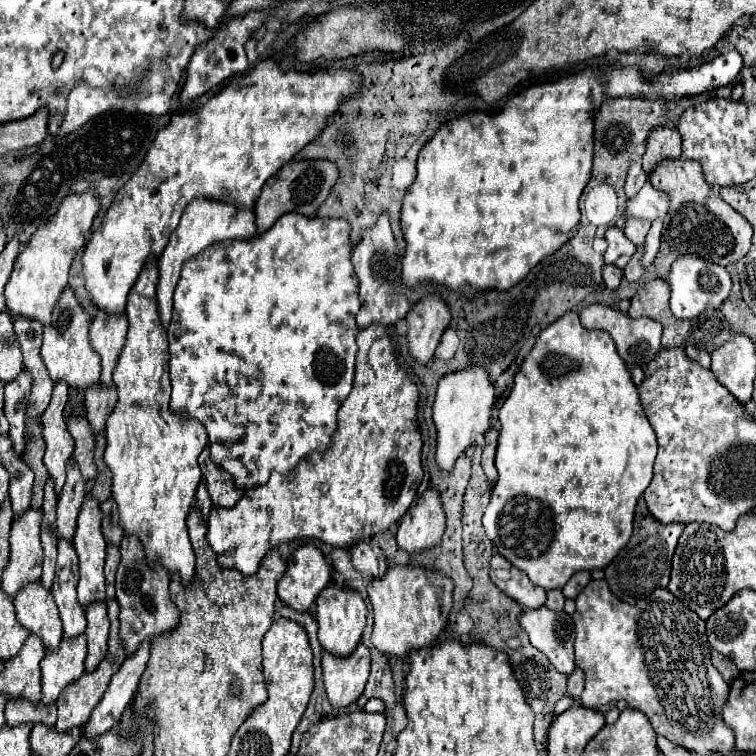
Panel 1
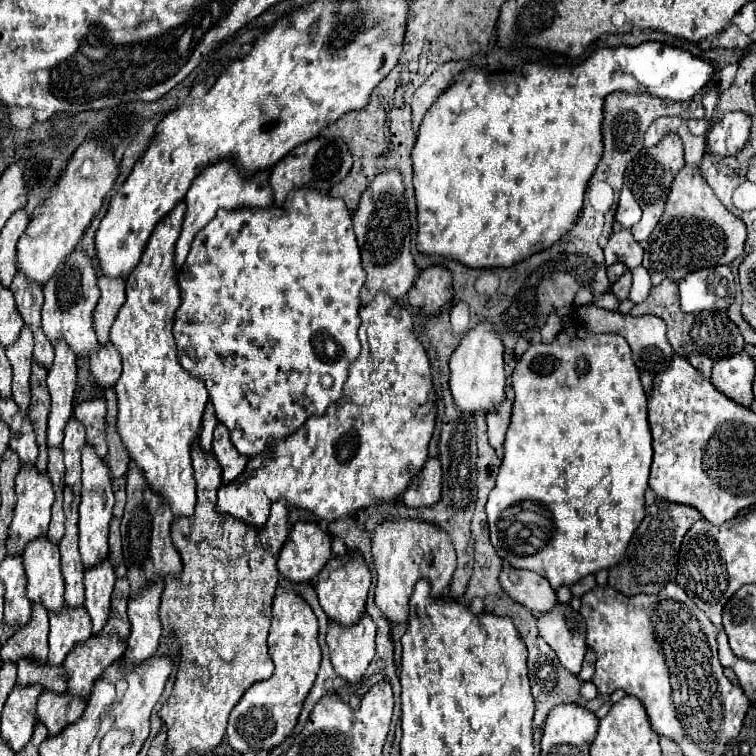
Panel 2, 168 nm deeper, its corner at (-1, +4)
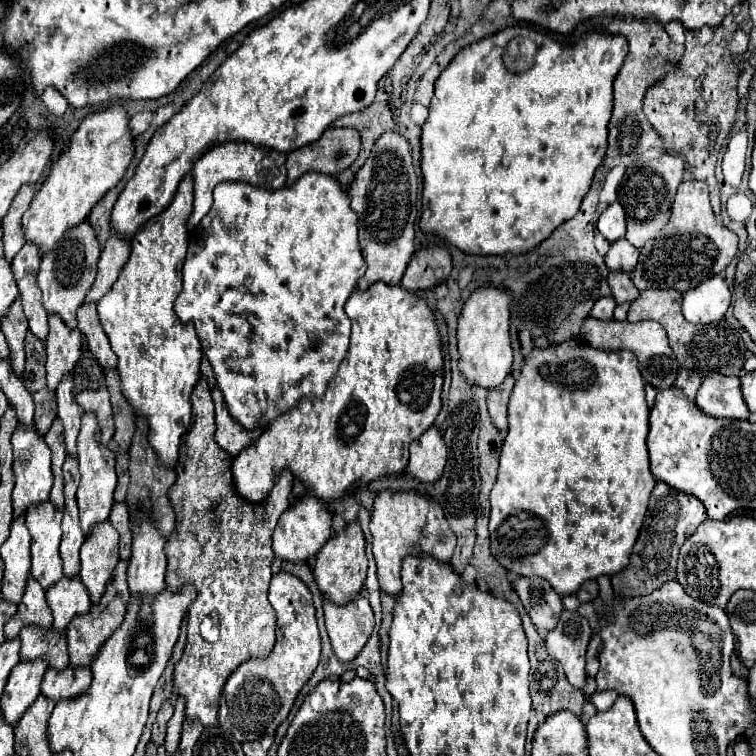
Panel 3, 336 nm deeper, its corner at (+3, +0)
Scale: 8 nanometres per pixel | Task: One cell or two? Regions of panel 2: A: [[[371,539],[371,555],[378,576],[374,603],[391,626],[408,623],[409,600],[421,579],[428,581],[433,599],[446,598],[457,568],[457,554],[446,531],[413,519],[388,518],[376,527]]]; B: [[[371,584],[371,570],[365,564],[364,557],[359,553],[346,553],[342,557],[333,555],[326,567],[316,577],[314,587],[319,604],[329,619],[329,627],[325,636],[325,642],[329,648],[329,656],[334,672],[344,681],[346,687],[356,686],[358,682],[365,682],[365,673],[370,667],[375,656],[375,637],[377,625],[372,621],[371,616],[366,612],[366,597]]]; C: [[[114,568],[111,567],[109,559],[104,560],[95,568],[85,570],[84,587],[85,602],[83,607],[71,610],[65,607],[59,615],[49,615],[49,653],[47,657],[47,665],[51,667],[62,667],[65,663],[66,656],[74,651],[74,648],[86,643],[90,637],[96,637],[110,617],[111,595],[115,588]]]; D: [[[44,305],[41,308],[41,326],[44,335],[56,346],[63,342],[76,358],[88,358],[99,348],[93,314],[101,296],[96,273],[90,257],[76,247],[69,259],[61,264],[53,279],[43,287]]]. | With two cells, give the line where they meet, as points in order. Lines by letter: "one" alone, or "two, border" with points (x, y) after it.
A: one
B: two, border (365, 611), (358, 621), (352, 625), (344, 626), (339, 625), (335, 621), (329, 621)
C: two, border (83, 606), (89, 616), (93, 636)
D: one

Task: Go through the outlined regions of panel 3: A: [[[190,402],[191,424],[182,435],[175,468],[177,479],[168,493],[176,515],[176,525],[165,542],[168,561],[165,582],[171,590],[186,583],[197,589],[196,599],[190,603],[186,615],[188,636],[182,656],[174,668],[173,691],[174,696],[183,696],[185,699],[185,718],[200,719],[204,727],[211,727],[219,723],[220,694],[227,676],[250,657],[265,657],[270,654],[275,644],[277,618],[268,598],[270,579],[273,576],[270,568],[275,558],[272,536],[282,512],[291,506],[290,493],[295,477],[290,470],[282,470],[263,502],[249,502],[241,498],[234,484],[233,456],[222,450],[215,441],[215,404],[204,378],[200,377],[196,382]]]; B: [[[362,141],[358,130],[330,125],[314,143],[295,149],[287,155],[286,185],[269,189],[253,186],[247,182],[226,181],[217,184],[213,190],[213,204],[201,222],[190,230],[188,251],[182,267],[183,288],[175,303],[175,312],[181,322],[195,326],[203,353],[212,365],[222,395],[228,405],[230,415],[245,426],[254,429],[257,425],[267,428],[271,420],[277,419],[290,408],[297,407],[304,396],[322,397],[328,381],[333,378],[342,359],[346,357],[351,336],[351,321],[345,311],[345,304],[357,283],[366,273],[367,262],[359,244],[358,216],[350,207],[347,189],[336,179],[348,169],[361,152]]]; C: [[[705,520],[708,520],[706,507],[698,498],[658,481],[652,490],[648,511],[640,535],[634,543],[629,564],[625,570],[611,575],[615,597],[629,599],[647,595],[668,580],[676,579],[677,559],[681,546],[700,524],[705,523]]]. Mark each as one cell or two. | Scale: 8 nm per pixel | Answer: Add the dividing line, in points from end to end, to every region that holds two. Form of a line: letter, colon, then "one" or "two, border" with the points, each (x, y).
A: one
B: two, border (336, 177), (319, 171), (306, 171), (292, 183), (286, 185)
C: one

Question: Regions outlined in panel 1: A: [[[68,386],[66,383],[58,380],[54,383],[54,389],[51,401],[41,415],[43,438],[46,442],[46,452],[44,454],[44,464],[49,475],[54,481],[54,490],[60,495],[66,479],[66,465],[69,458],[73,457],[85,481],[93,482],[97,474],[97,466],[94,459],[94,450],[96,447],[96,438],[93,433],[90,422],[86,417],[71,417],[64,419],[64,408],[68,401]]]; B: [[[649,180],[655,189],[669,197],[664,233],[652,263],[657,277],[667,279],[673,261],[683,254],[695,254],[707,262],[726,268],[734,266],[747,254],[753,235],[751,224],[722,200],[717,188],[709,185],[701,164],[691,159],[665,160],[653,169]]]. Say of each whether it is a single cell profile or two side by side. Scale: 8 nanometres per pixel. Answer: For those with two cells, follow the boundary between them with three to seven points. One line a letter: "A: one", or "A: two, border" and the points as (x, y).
A: two, border (67, 420), (65, 422), (66, 426), (73, 441), (72, 456)
B: one

